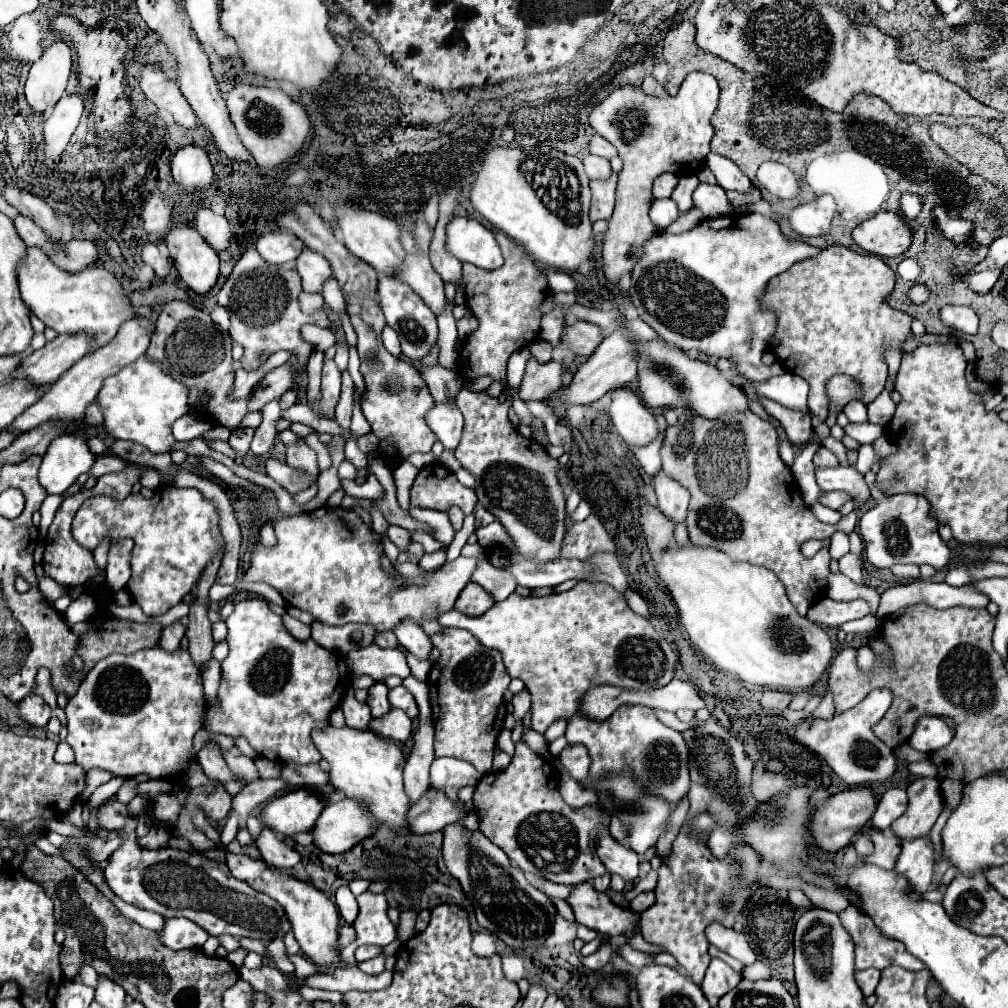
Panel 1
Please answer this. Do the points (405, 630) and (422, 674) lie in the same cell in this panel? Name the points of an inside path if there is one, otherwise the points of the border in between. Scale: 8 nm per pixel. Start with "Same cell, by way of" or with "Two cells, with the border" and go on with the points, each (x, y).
Two cells, with the border (407, 651), (412, 652), (414, 655), (416, 655), (418, 658), (421, 658), (422, 660), (428, 659)

